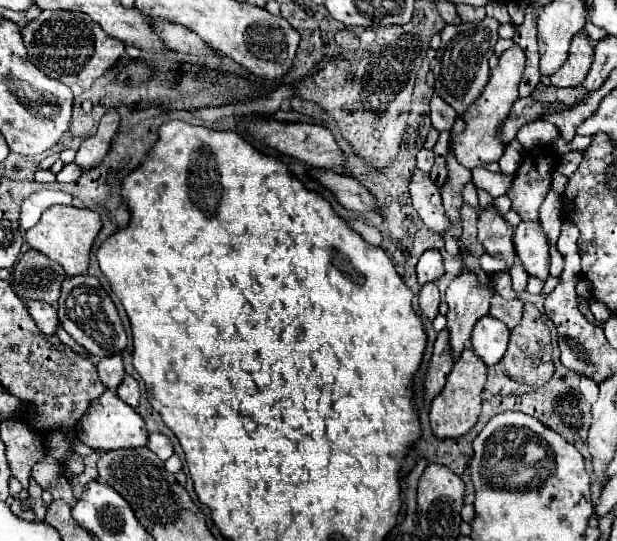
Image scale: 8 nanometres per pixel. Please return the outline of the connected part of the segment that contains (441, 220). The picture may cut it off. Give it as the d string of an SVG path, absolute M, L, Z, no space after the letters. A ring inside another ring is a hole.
M415 169L409 181L409 193L411 193L411 205L419 213L419 217L425 221L427 227L433 231L445 235L449 227L449 219L443 211L441 203L441 191L439 187L429 179L429 173Z

